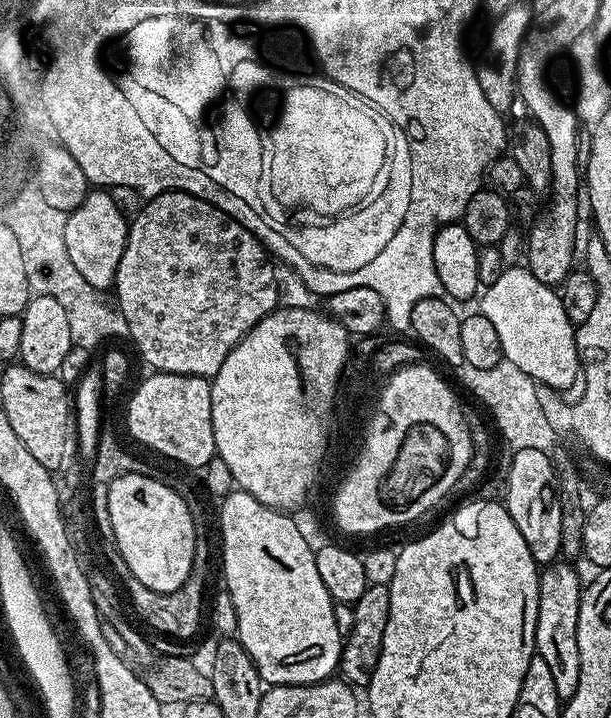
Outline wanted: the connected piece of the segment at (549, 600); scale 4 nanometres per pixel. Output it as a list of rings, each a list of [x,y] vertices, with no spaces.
[[[553,562],[540,572],[538,590],[538,618],[536,619],[536,655],[542,657],[550,675],[554,677],[554,690],[566,702],[578,690],[580,659],[578,658],[578,610],[582,580],[568,562]]]

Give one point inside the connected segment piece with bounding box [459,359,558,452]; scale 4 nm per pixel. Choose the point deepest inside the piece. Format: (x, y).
(510, 395)

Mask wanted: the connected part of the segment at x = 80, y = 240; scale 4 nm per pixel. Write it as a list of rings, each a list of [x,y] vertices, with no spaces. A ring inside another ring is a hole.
[[[108,190],[89,191],[88,197],[79,208],[67,213],[65,226],[66,251],[77,271],[77,277],[85,280],[89,289],[111,289],[116,283],[118,262],[122,262],[122,250],[126,250],[129,217],[124,217],[125,209]]]

